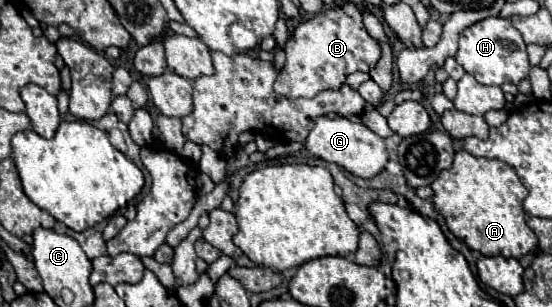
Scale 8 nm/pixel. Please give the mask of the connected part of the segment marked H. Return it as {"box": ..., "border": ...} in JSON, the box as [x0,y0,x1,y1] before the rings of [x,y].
{"box":[456,16,530,86],"border":[[[500,16],[480,20],[462,32],[456,62],[468,74],[472,74],[480,84],[494,84],[494,86],[502,86],[504,82],[518,84],[522,78],[528,76],[530,70],[526,44],[520,32],[510,24],[508,18],[500,18]]]}

